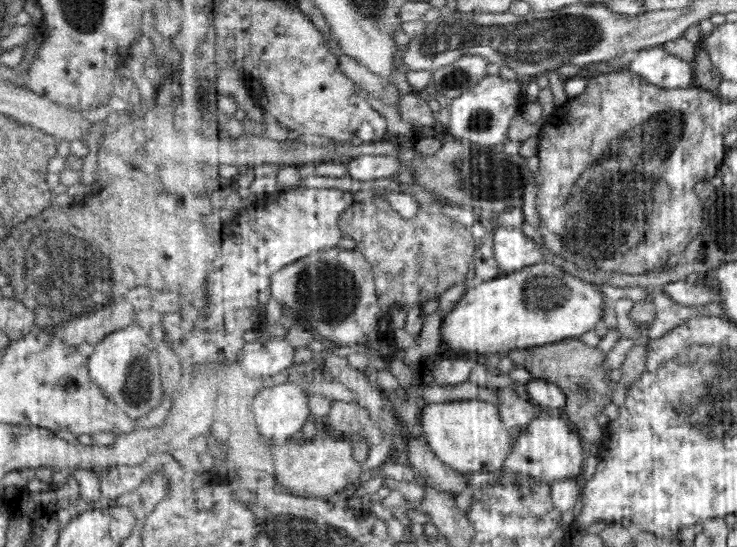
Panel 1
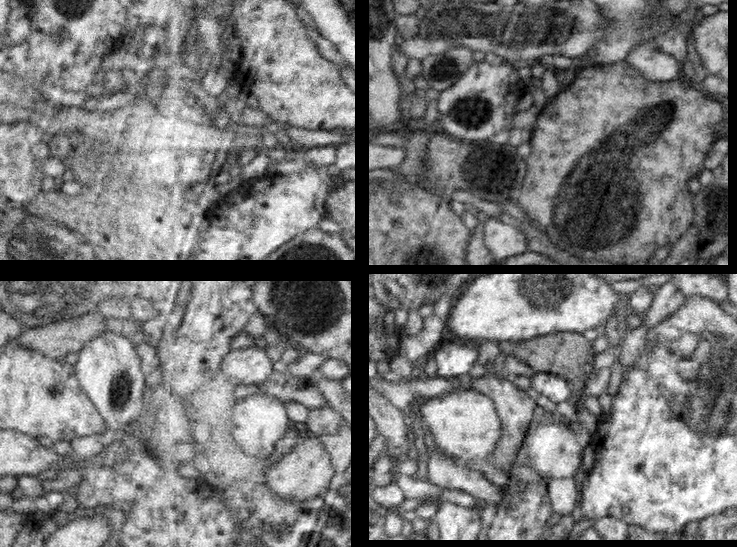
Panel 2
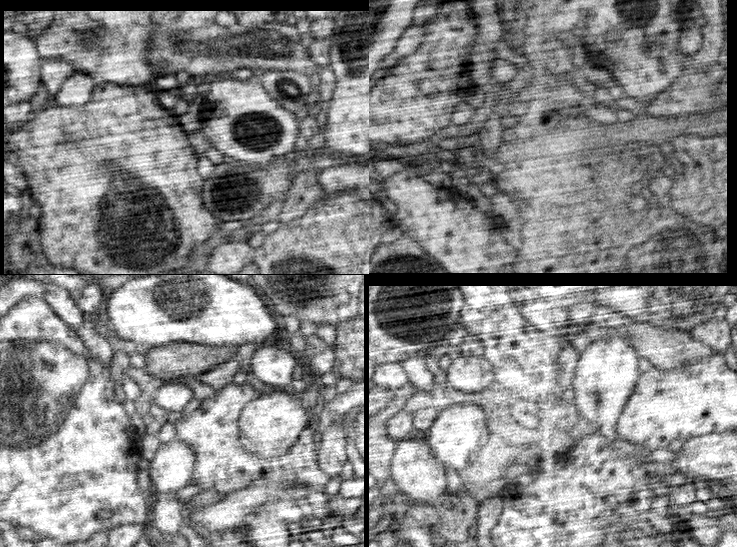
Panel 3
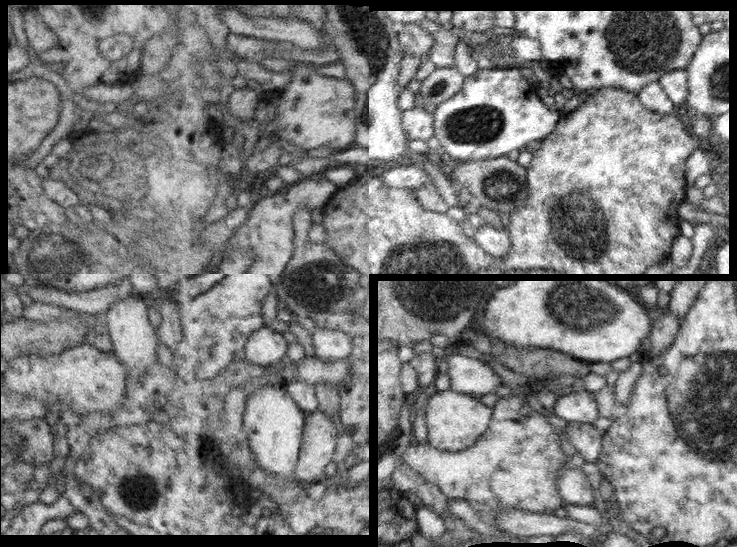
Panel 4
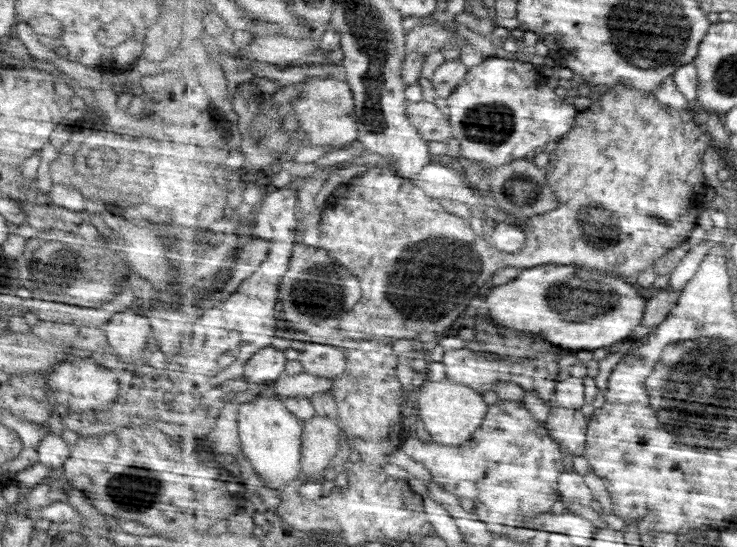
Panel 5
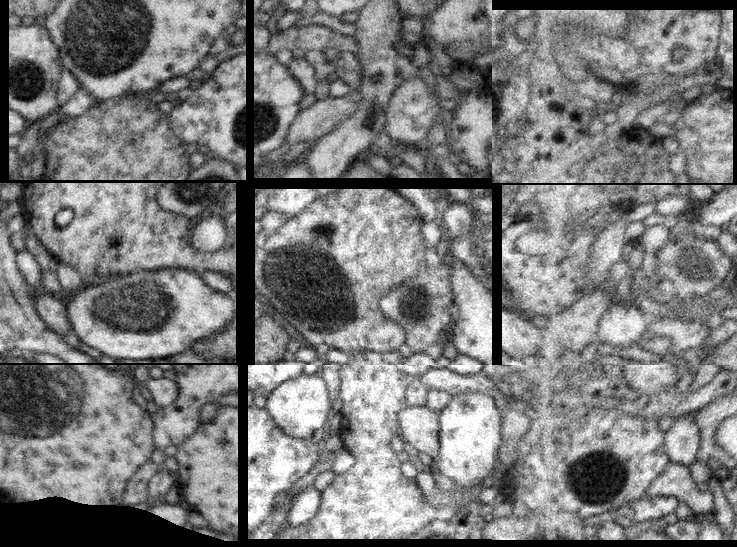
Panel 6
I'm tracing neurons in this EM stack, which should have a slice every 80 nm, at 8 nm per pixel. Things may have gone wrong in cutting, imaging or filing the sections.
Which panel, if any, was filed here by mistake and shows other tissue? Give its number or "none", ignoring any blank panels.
none

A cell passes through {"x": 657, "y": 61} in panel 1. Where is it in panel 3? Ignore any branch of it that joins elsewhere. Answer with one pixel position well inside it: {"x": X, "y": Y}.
{"x": 74, "y": 93}

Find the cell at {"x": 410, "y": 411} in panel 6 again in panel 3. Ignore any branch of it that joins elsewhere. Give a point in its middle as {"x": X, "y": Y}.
{"x": 419, "y": 477}

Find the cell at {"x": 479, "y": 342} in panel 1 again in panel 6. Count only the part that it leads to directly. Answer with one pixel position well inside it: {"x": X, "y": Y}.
{"x": 146, "y": 318}

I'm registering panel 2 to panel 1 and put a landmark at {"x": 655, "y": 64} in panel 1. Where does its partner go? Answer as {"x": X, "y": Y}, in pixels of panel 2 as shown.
{"x": 645, "y": 55}

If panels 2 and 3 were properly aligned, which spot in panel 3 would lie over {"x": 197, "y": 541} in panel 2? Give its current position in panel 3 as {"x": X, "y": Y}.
{"x": 521, "y": 546}

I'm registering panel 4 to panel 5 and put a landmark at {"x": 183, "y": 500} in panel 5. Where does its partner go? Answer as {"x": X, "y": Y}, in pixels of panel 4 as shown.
{"x": 188, "y": 504}

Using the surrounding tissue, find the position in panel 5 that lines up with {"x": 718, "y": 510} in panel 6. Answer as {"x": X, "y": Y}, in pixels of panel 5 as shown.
{"x": 7, "y": 517}

